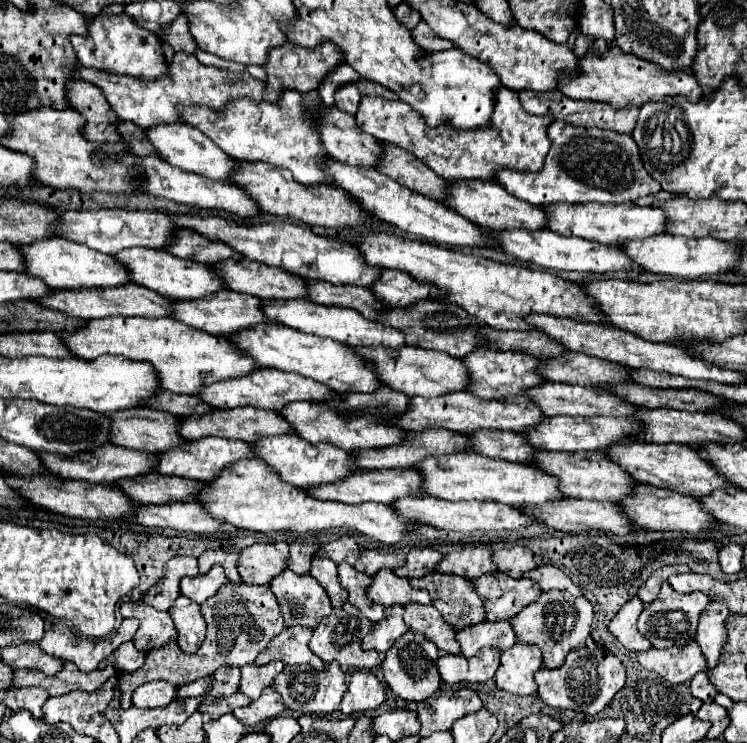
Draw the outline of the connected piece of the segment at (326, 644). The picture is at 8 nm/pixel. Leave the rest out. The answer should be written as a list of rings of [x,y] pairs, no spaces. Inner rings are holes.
[[[352,603],[342,605],[340,609],[334,609],[332,615],[324,617],[318,627],[314,629],[314,635],[310,639],[310,649],[314,655],[318,655],[324,663],[340,663],[342,669],[372,669],[378,667],[380,655],[376,651],[364,651],[362,649],[362,639],[370,633],[370,629],[374,627],[372,621],[368,621],[368,617],[364,617],[360,613],[360,609],[354,609]]]

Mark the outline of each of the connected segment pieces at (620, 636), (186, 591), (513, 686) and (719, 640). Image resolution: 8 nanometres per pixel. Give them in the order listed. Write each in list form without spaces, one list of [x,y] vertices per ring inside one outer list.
[[[632,597],[618,613],[616,617],[610,621],[608,629],[610,633],[628,649],[628,651],[648,651],[652,647],[652,643],[642,637],[642,633],[636,627],[636,621],[642,613],[642,601],[638,597]]]
[[[214,565],[206,575],[196,575],[196,577],[184,577],[180,581],[180,591],[188,599],[196,603],[204,603],[208,597],[216,595],[218,589],[228,583],[224,569],[220,565]]]
[[[514,643],[502,651],[500,667],[494,675],[498,689],[512,695],[534,695],[534,673],[542,669],[542,653],[536,645]]]
[[[712,601],[708,611],[700,617],[696,643],[700,645],[706,657],[708,669],[716,665],[716,659],[720,659],[720,649],[724,647],[724,641],[728,639],[728,631],[724,629],[724,621],[728,619],[728,615],[730,615],[730,609],[726,605]]]

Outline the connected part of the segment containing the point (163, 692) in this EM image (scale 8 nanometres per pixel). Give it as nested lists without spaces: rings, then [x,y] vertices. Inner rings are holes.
[[[152,681],[144,683],[134,691],[132,703],[136,707],[148,709],[148,707],[166,707],[176,699],[176,687],[170,685],[168,681]]]

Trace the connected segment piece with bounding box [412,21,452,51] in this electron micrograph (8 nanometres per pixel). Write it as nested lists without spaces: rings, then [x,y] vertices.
[[[420,21],[412,29],[412,37],[416,37],[416,43],[420,43],[420,47],[426,47],[428,51],[442,51],[442,49],[452,47],[450,41],[444,41],[442,37],[436,37],[436,33],[432,33],[432,29],[428,29],[428,25],[424,25],[424,21]]]

